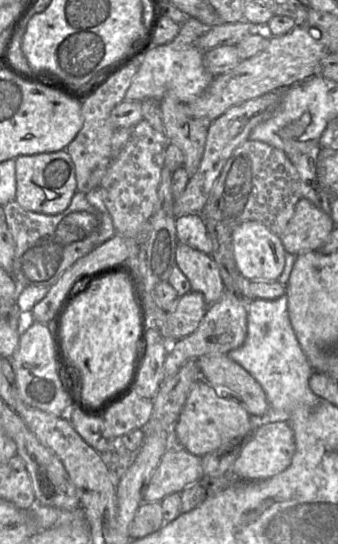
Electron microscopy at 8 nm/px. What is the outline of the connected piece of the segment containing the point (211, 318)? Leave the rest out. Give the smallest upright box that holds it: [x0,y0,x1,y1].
[164,289,247,379]

